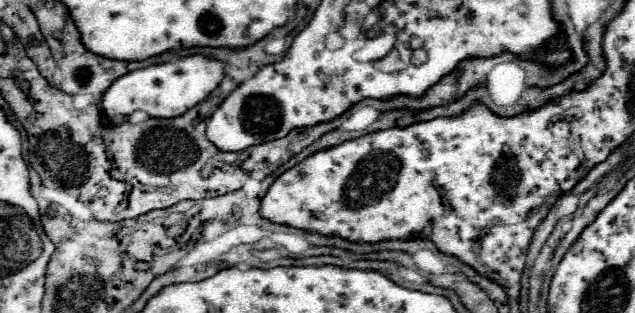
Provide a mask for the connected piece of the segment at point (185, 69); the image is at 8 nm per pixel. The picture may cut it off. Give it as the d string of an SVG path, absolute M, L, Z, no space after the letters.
M186 55L168 63L150 65L144 69L130 71L112 83L112 87L102 97L104 119L112 123L112 119L120 119L120 115L132 115L142 109L150 117L178 117L204 101L224 79L226 63L208 55Z

